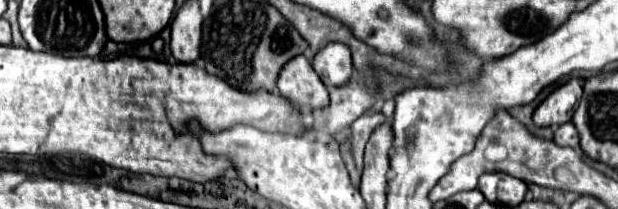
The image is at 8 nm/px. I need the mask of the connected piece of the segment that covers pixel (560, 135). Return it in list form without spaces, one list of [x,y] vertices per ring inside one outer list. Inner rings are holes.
[[[568,121],[566,125],[560,125],[560,129],[554,133],[554,143],[562,145],[562,147],[572,147],[572,149],[580,151],[578,131],[576,131],[576,127],[574,127],[572,121]]]

